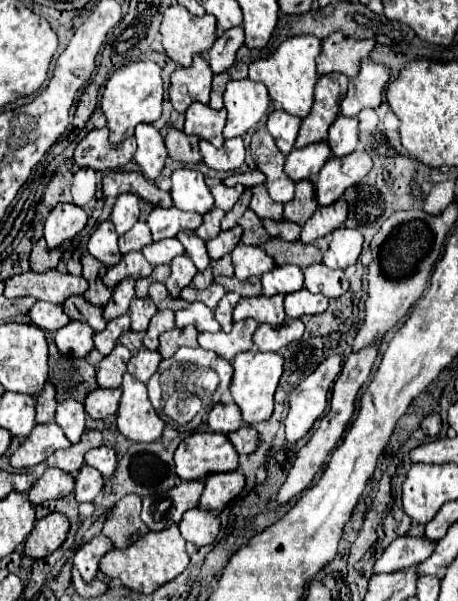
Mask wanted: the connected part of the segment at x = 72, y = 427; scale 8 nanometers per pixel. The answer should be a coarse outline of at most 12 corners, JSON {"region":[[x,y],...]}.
{"region":[[77,400],[57,406],[57,424],[77,444],[85,432],[87,412]]}

